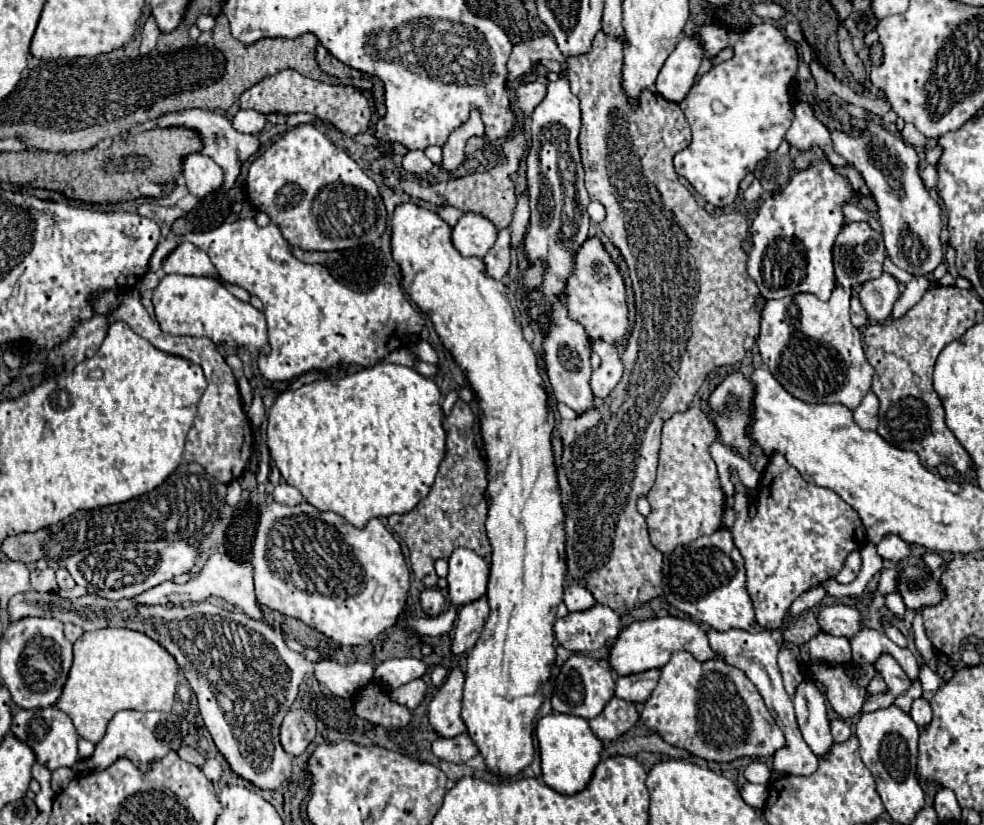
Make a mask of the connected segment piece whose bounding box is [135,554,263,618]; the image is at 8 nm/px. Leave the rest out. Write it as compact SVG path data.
M213 554L203 570L199 572L197 578L191 578L187 584L175 584L175 582L163 582L157 588L151 588L137 596L135 600L139 604L167 604L173 602L175 606L181 606L181 602L205 602L210 596L221 596L227 602L241 606L247 616L251 618L263 618L261 606L255 598L255 588L253 588L253 572L251 572L251 562L241 562L237 558L231 558L229 554Z

